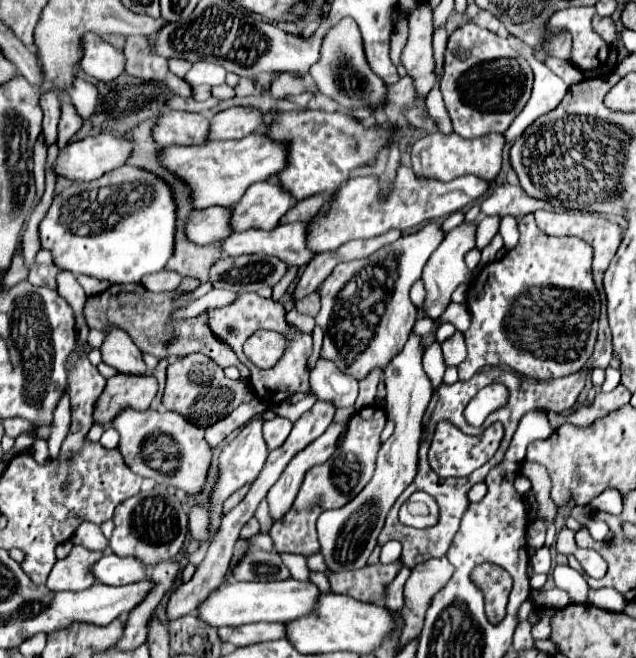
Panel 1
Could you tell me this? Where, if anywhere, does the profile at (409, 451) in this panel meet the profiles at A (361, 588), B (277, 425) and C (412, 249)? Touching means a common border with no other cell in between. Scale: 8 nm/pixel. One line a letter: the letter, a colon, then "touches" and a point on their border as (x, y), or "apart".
A: touches (349, 569)
B: apart
C: touches (400, 351)

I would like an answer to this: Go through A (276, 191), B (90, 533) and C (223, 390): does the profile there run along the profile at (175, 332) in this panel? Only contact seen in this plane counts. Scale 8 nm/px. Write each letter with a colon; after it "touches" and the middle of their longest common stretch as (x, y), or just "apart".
A: apart
B: apart
C: touches (200, 353)

